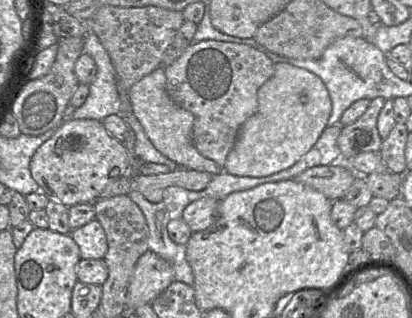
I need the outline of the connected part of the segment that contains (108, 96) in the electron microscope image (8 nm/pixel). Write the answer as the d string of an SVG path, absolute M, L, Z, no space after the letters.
M88 31L84 37L84 52L89 54L94 59L97 65L97 74L89 85L90 92L86 101L73 112L70 118L75 120L93 119L102 121L109 115L119 114L120 97L118 92L118 78L116 70L108 52L103 47L95 33Z

